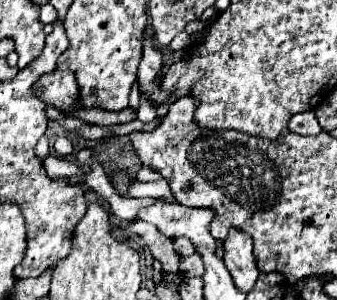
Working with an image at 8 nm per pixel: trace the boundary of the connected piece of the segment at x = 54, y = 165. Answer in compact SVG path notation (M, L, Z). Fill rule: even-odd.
M47 154L47 158L43 158L43 166L45 166L45 170L47 170L47 174L49 174L51 178L63 178L63 176L67 176L67 178L71 178L71 182L75 182L75 184L81 182L81 180L79 180L79 176L83 174L81 168L79 168L77 164L73 164L71 160L63 158L63 156Z

